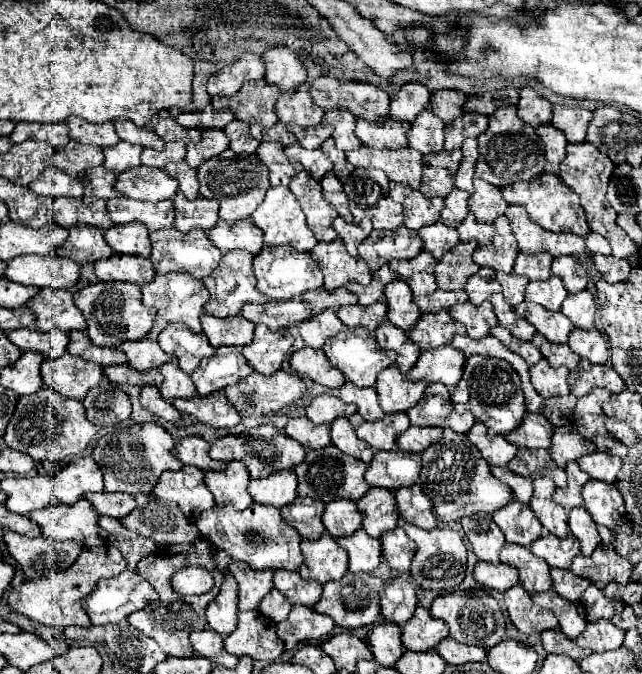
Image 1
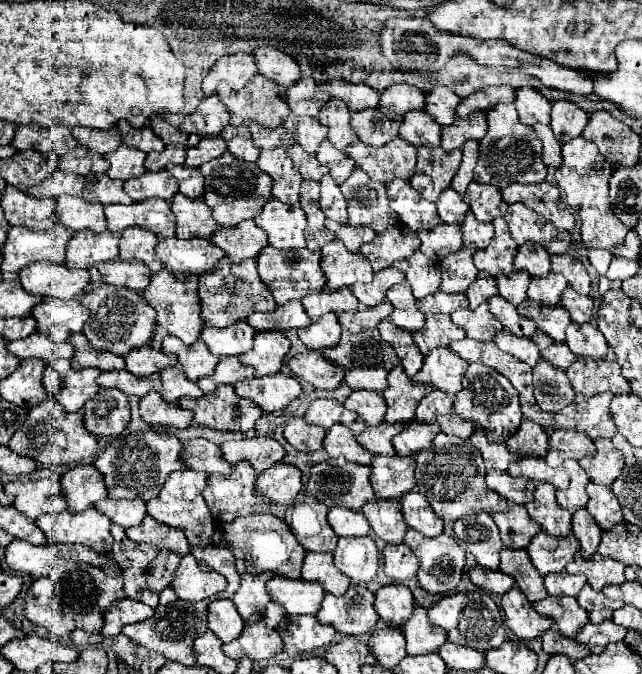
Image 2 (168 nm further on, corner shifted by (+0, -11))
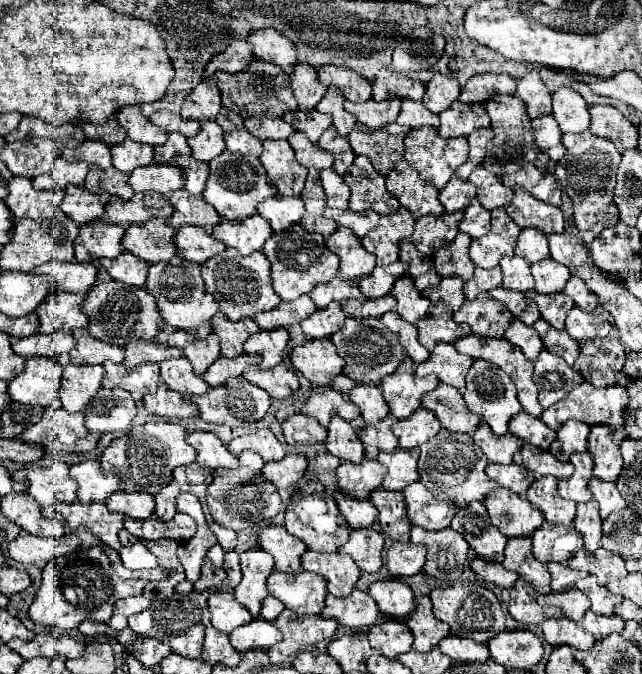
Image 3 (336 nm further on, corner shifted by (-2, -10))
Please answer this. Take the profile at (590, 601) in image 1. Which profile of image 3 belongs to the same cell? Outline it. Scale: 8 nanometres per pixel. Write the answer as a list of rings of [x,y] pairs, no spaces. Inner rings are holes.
[[[593,575],[580,579],[576,582],[576,586],[590,598],[590,609],[596,614],[611,616],[614,614],[616,604],[623,601],[621,595],[612,594],[605,586],[600,586],[596,582],[596,576]]]

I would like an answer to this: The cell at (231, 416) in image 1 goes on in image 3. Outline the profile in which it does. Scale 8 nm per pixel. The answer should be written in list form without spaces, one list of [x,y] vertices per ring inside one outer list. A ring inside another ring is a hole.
[[[240,376],[238,378],[228,378],[226,386],[210,388],[202,396],[186,396],[186,398],[198,406],[200,416],[202,416],[204,422],[224,424],[224,426],[232,426],[232,428],[258,422],[260,418],[266,416],[266,412],[268,412],[268,408],[272,404],[272,398],[268,398],[266,390],[260,390],[258,386],[252,386],[248,380],[244,380]]]

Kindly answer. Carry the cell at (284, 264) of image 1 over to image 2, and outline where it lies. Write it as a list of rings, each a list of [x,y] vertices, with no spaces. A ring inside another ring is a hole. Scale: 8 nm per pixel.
[[[268,245],[258,255],[258,273],[260,279],[266,283],[266,287],[270,287],[276,305],[288,303],[292,299],[302,299],[306,295],[324,291],[326,287],[326,277],[320,269],[320,251],[310,251],[310,249],[282,251]]]

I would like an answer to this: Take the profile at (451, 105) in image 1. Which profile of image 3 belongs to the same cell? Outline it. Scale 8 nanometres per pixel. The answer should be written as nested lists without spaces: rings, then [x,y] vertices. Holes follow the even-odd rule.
[[[434,74],[430,82],[426,82],[426,94],[422,98],[422,104],[434,112],[440,114],[446,110],[454,100],[458,100],[460,84],[454,78],[448,78],[444,74]]]

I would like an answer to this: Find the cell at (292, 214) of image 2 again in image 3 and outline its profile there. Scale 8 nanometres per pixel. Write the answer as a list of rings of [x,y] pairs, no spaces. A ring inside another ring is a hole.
[[[292,196],[292,198],[268,198],[264,202],[260,202],[258,212],[268,218],[270,226],[274,232],[282,232],[288,226],[300,222],[302,214],[304,214],[304,202],[300,196]]]

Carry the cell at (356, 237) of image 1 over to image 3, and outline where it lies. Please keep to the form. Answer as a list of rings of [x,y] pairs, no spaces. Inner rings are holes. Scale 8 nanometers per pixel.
[[[326,208],[324,216],[336,220],[340,226],[352,228],[352,232],[358,238],[364,238],[364,234],[368,234],[372,228],[376,228],[376,224],[380,220],[380,216],[374,210],[354,212],[354,210],[332,210],[332,208]]]

